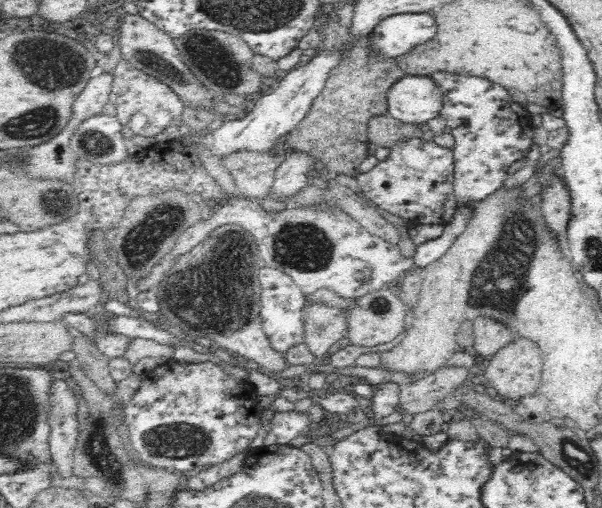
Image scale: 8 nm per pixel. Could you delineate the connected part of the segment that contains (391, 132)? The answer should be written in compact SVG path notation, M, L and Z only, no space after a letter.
M389 114L375 116L368 123L368 141L370 148L388 147L391 149L397 142L408 139L421 139L424 126L405 124Z

